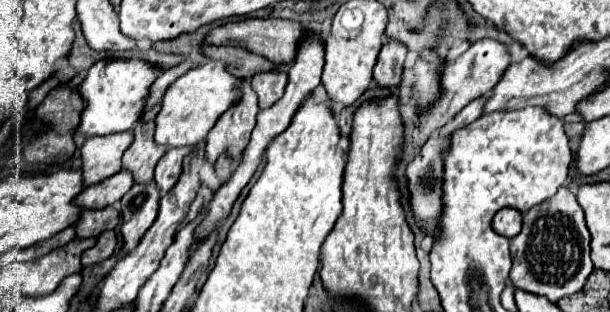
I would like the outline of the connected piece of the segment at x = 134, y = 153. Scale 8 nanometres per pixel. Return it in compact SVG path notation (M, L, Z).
M139 122L135 128L135 140L123 156L123 168L129 170L139 184L149 184L153 180L153 170L159 158L167 152L165 146L155 144L153 132L155 122Z

